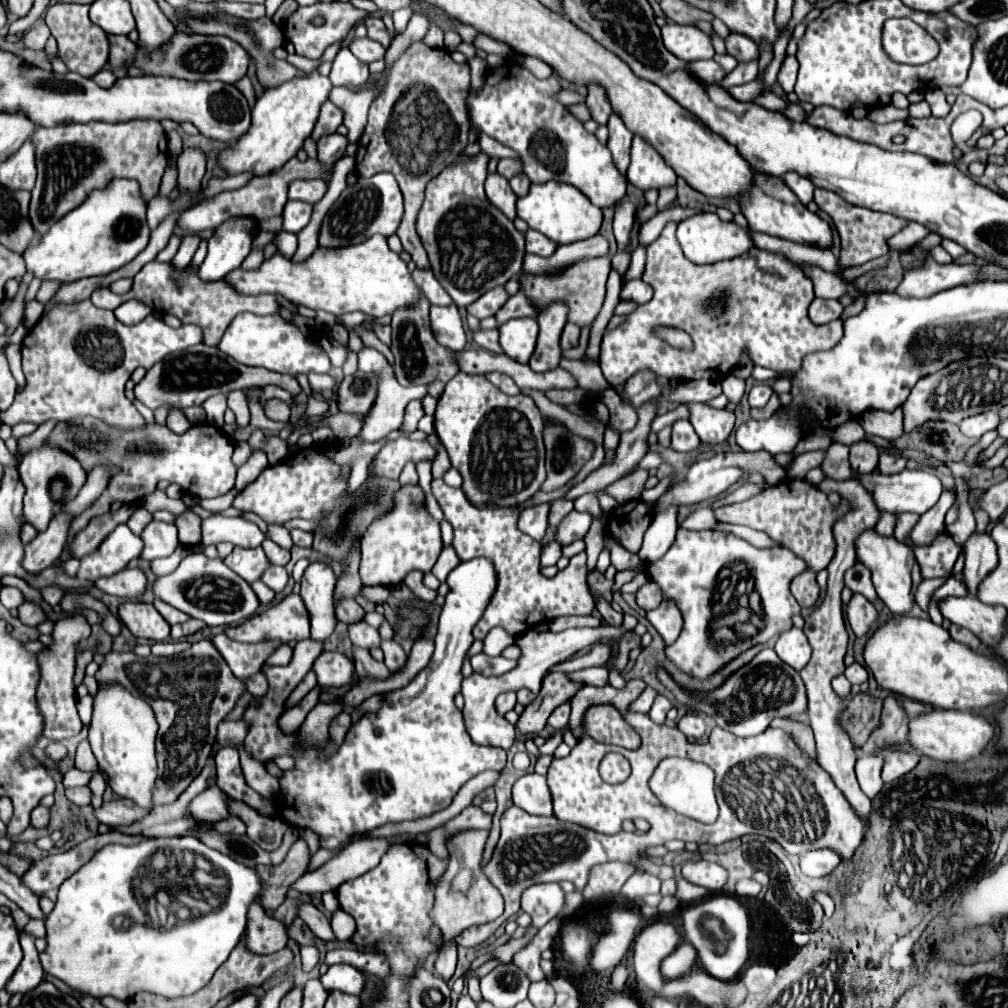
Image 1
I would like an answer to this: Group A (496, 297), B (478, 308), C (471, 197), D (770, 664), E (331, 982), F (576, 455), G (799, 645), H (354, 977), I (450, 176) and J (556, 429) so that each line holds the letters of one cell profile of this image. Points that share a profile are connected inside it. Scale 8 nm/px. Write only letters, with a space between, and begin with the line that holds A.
A B
C I
D
E H
F J
G

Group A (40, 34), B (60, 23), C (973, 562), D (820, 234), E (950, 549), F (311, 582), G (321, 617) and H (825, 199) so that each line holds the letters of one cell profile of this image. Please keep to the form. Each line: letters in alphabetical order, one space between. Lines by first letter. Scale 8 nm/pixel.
A
B
C
D
E
F G
H

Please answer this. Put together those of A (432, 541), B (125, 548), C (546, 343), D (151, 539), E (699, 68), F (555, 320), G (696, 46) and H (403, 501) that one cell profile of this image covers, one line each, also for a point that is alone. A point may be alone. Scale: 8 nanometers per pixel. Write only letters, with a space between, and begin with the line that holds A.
A H
B
C F
D
E
G

